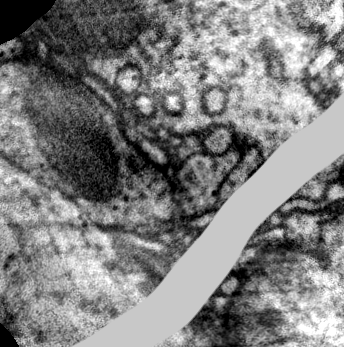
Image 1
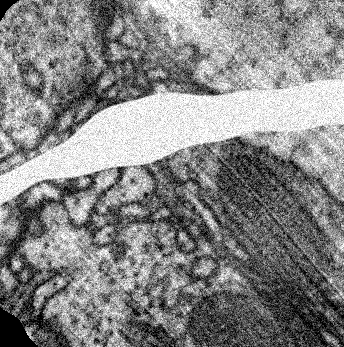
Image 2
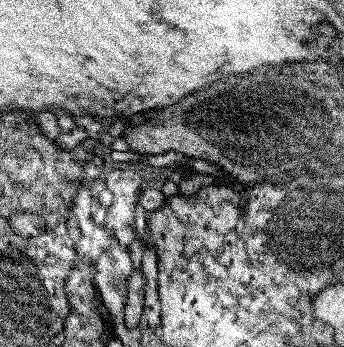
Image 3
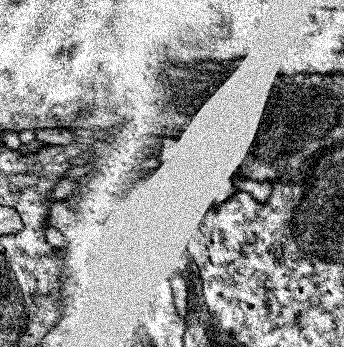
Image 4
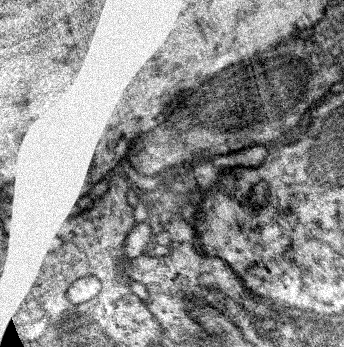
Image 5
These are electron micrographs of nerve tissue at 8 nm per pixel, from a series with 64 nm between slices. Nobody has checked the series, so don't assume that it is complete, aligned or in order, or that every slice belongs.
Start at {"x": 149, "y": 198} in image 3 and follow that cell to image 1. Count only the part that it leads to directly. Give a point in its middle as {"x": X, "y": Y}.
{"x": 218, "y": 140}

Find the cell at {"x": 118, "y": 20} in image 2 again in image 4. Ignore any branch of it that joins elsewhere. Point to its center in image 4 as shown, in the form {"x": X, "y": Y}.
{"x": 10, "y": 138}

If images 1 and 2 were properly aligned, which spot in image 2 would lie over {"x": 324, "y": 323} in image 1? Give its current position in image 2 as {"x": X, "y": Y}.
{"x": 34, "y": 9}

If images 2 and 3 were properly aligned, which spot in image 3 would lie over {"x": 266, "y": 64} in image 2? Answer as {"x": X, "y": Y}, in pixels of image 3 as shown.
{"x": 167, "y": 51}

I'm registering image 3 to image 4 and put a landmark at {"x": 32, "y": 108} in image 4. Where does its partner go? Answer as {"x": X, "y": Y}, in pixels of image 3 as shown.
{"x": 63, "y": 99}

